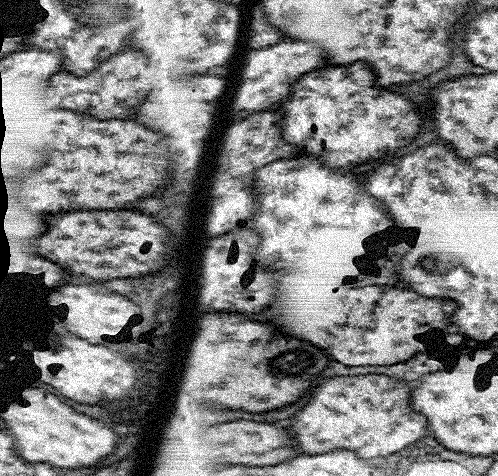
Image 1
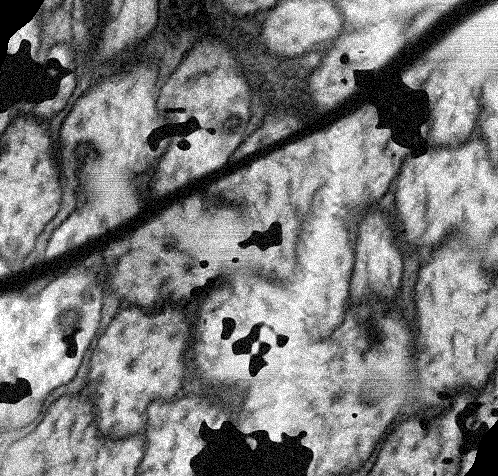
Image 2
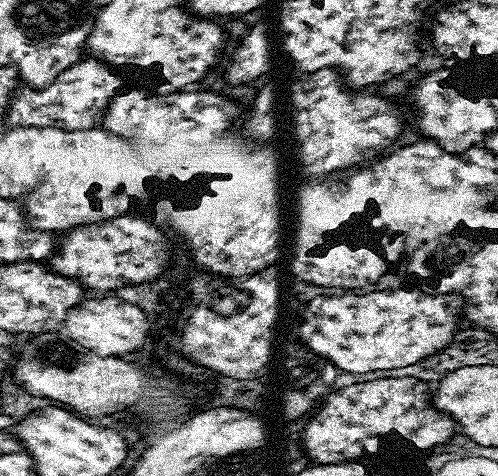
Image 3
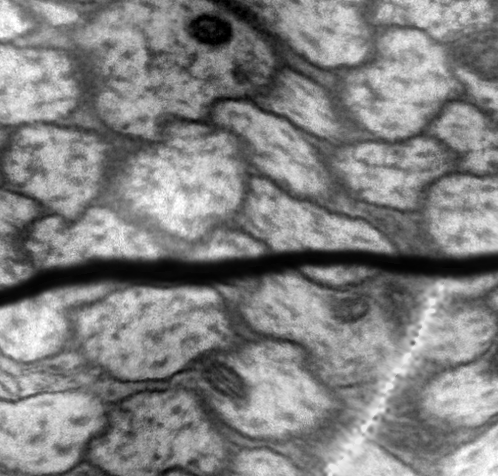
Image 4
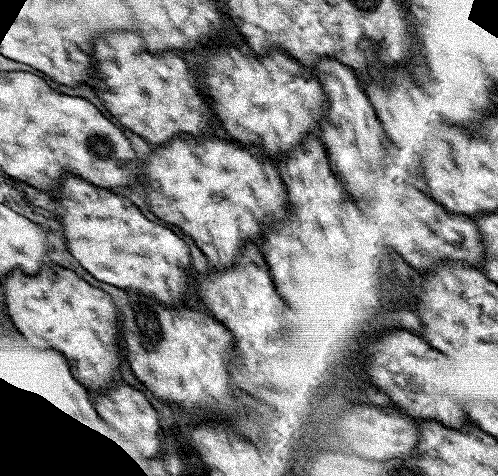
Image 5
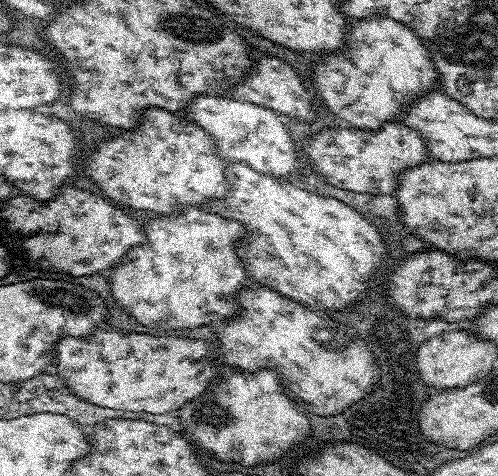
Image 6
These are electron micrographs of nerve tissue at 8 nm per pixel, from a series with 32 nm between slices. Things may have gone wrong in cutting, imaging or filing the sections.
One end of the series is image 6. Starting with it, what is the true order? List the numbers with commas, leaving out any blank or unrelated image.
6, 3, 1, 4, 5, 2

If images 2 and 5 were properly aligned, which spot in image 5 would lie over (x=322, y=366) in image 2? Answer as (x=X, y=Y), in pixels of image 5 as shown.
(x=322, y=32)

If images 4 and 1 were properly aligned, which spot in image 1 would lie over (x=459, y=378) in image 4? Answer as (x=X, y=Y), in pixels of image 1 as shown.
(x=87, y=352)

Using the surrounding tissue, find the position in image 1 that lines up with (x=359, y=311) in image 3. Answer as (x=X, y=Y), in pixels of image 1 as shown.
(x=354, y=304)

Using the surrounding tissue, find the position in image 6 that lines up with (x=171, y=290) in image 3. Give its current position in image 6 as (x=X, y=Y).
(x=394, y=324)

